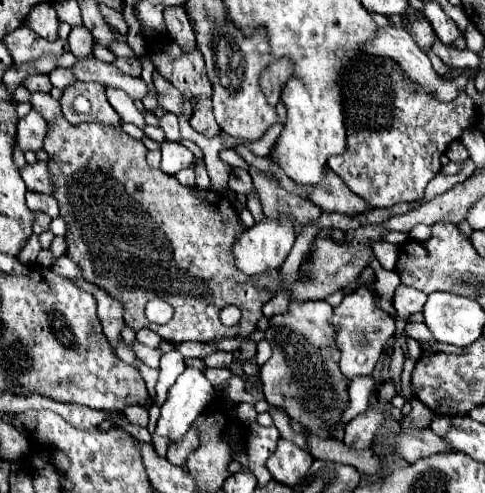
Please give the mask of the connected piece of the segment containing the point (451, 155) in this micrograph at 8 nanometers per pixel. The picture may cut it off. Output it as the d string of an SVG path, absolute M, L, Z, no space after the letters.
M456 141L452 147L448 147L446 155L448 155L448 159L452 163L464 163L468 159L468 153L466 153L466 149L464 149L464 145L460 141Z

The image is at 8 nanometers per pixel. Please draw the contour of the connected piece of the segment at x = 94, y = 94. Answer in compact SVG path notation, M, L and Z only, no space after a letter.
M76 83L64 91L62 115L68 123L102 123L108 127L120 127L120 117L114 113L112 105L106 99L106 87L100 83Z

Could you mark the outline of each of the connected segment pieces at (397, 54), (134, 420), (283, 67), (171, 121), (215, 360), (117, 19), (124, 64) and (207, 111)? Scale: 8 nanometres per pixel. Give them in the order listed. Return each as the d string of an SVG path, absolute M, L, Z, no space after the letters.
M388 25L388 27L380 29L380 31L378 31L378 37L376 37L374 41L366 43L364 49L366 49L368 53L372 53L372 55L382 55L382 57L388 57L388 59L396 61L398 67L404 71L404 75L406 75L412 83L420 85L426 93L430 93L434 99L438 99L438 101L442 101L442 103L454 101L454 99L458 97L458 93L460 93L460 91L466 87L466 83L468 83L468 77L466 77L466 75L460 75L460 77L456 77L456 79L452 79L452 81L440 79L440 77L434 73L428 55L422 53L422 51L418 49L418 45L414 45L412 37L410 37L402 27Z
M128 407L124 409L124 415L132 425L140 425L140 427L148 425L148 411L144 407Z
M278 59L264 73L260 73L260 87L262 87L262 93L266 95L268 105L272 105L272 107L278 105L284 81L290 75L292 75L292 65L288 59Z
M166 113L160 119L160 129L166 133L166 139L170 141L180 141L180 127L178 127L178 117L174 113Z
M216 351L202 359L206 367L229 367L233 361L231 352Z
M102 5L102 7L100 7L100 13L102 13L104 21L106 21L110 27L114 27L120 35L126 35L126 33L128 33L128 25L124 23L122 13L118 13L118 11L114 11L114 9L106 7L106 5Z
M118 57L116 63L114 63L122 73L126 75L132 75L132 77L140 77L142 73L142 65L138 59L126 59L126 57Z
M194 99L194 113L190 117L190 125L194 131L206 135L206 137L214 137L218 135L218 123L214 121L212 109L210 109L212 101L210 99Z

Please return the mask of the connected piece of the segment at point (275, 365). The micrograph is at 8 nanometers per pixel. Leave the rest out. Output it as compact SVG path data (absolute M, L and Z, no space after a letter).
M290 301L288 311L270 317L270 325L264 331L264 339L272 347L272 357L262 365L260 379L264 383L264 395L270 405L280 405L286 413L302 423L310 435L332 437L328 433L340 421L342 411L348 407L348 379L342 375L338 367L338 347L334 345L334 329L330 325L332 307L326 301Z

